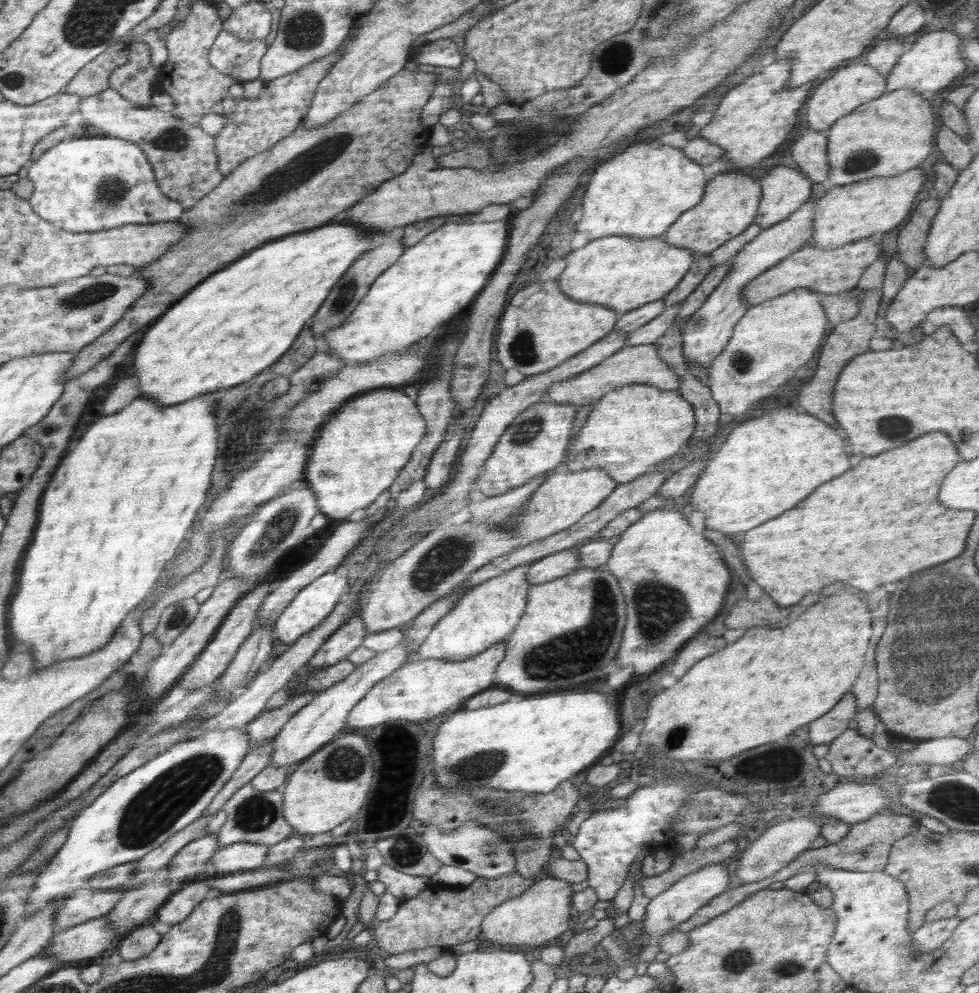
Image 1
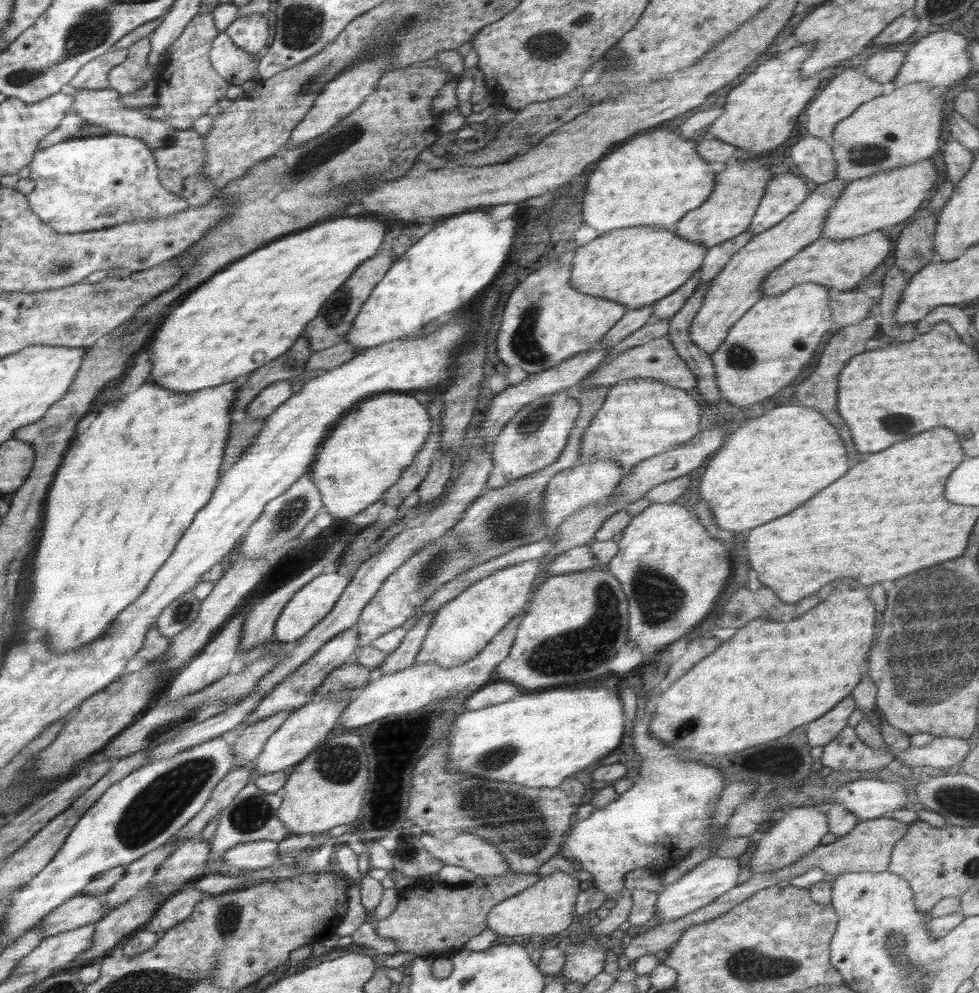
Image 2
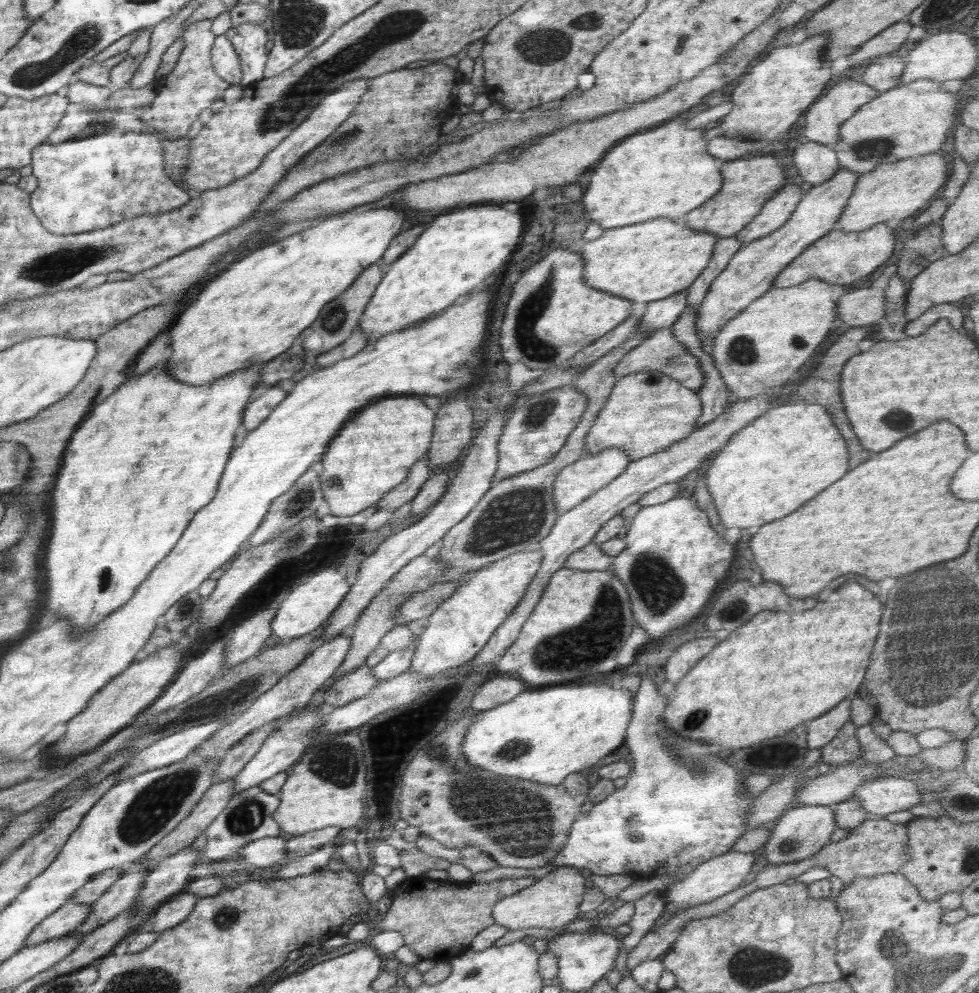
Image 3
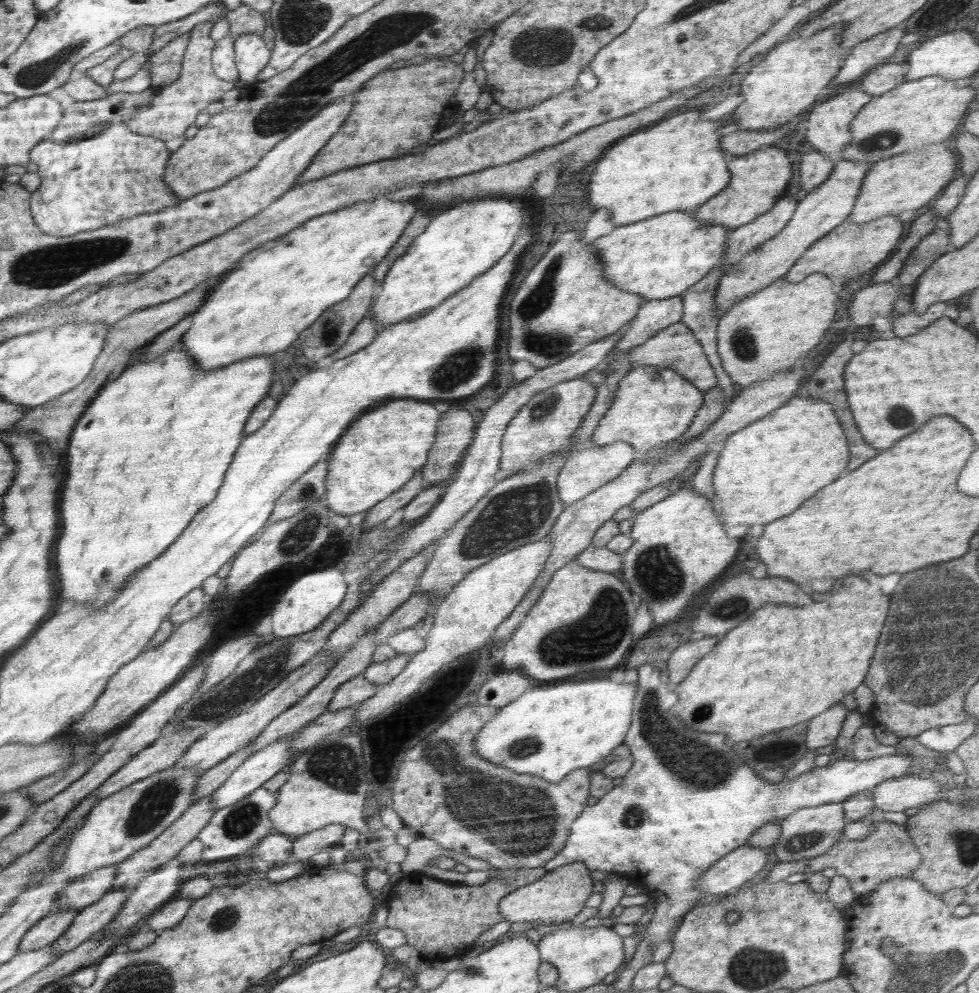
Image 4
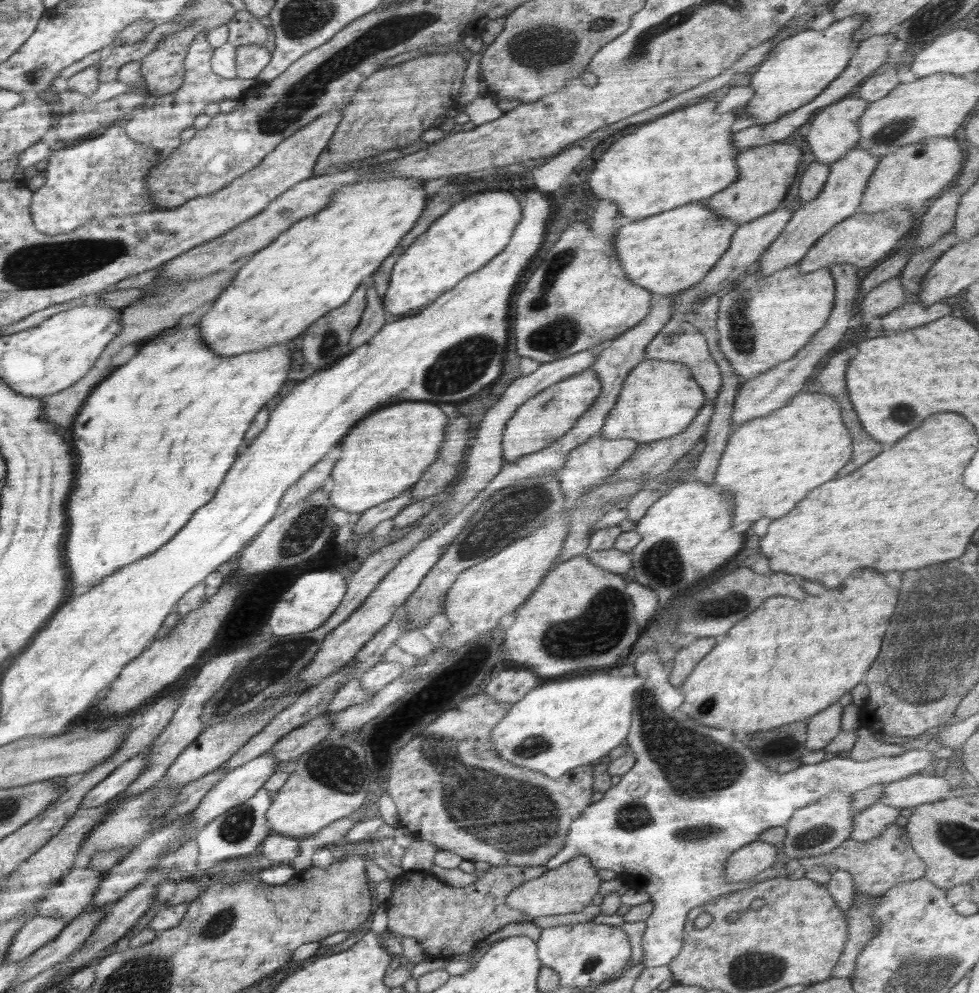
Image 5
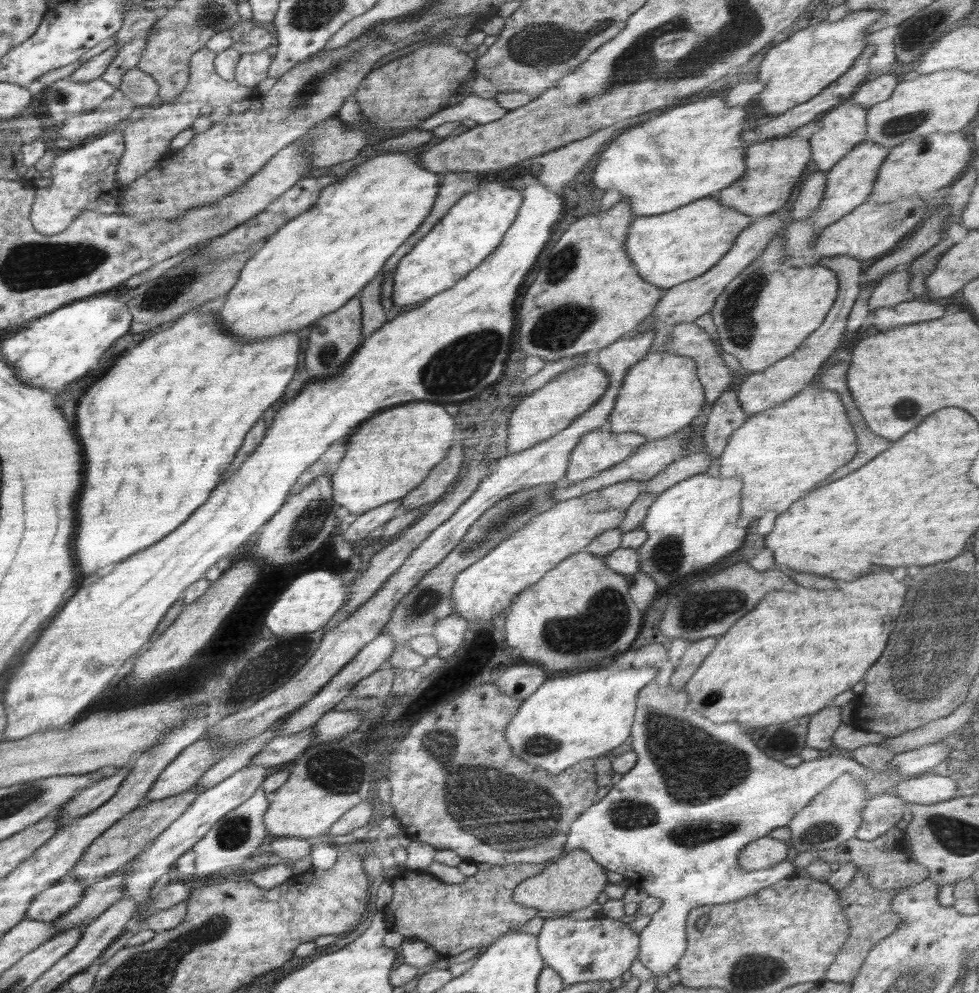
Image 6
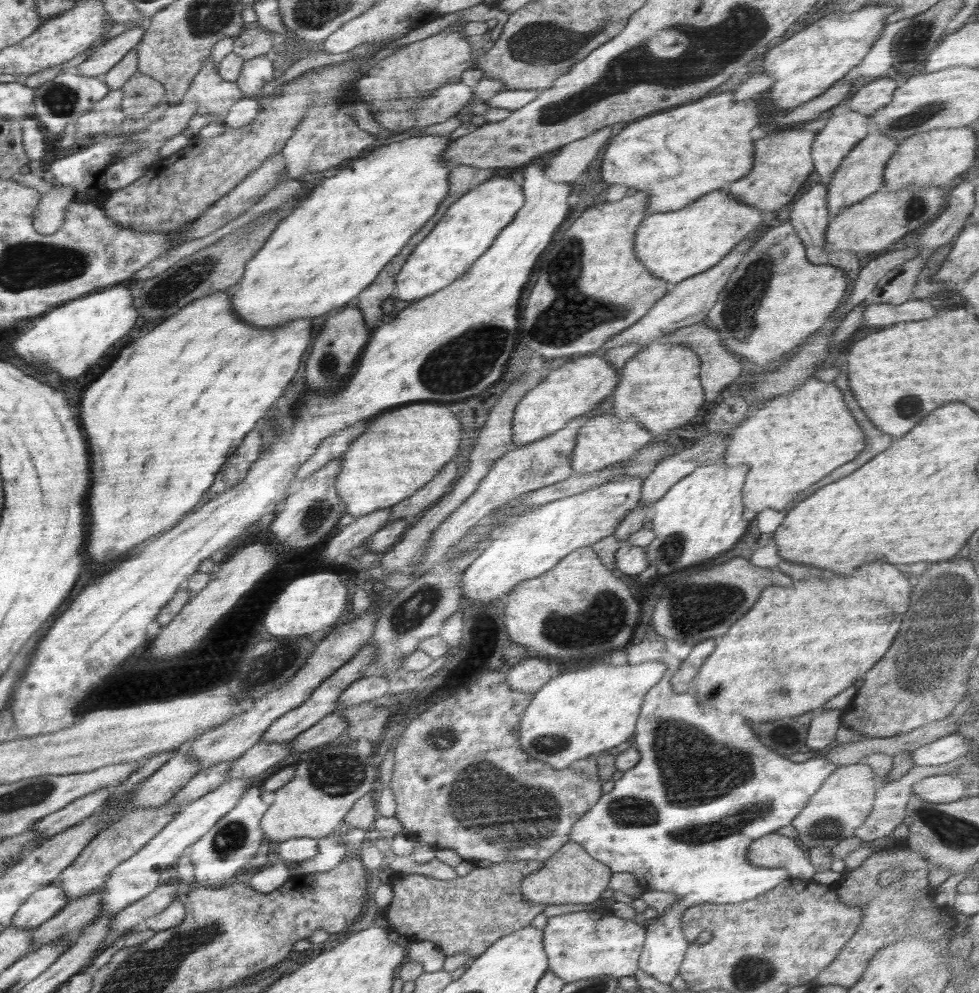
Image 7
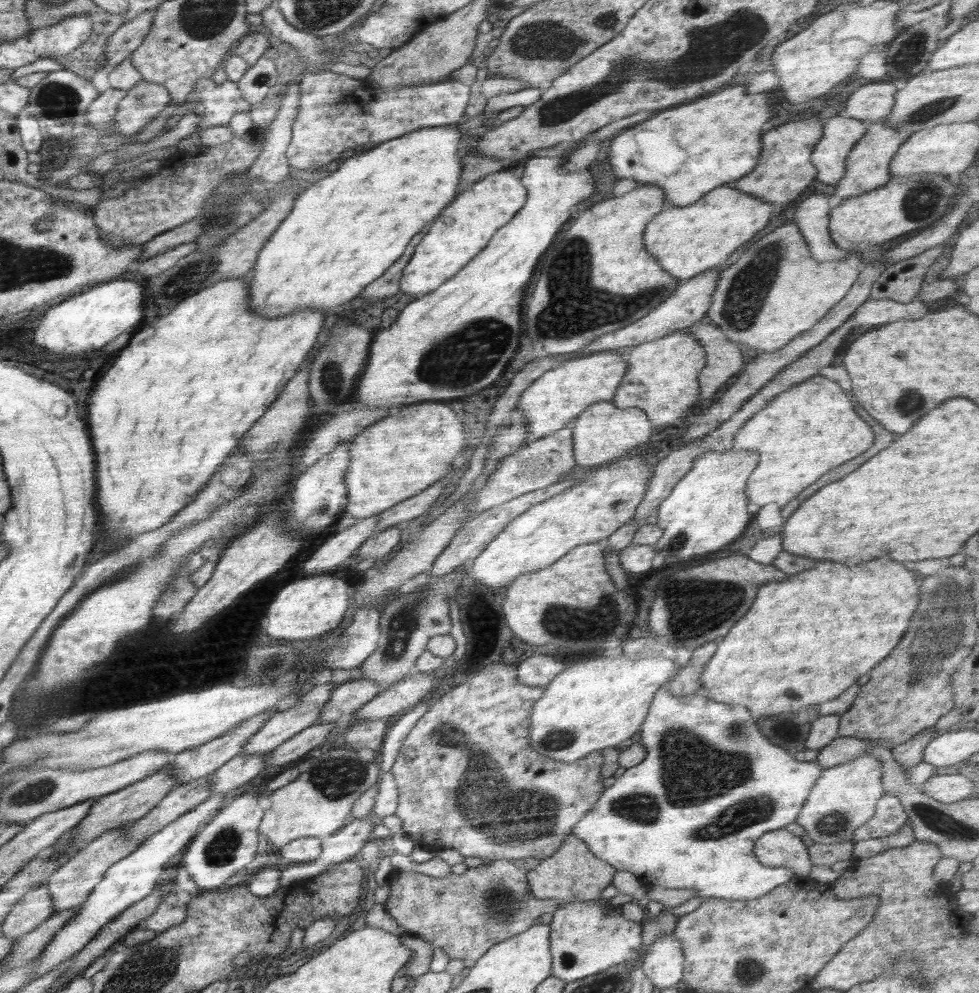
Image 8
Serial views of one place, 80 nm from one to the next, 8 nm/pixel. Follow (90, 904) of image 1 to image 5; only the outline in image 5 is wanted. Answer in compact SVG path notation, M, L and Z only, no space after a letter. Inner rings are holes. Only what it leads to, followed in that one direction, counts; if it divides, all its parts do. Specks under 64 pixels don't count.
M36 915L22 925L14 935L3 964L23 960L42 948L47 942L54 940L66 926L63 918L43 917Z

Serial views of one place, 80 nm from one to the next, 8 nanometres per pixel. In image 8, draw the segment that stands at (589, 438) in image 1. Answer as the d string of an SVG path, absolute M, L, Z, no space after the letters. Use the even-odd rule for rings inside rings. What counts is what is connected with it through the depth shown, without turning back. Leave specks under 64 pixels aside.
M688 328L683 330L628 349L629 369L612 398L618 408L643 410L657 433L686 421L692 414L692 405L700 397L699 374L706 364L706 351L701 342L687 332Z

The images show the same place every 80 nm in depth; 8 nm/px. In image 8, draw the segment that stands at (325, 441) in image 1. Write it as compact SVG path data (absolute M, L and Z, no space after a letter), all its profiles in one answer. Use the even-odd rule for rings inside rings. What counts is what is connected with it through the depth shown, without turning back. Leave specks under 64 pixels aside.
M425 402L404 408L400 406L398 414L390 414L388 418L368 426L362 434L352 439L352 446L349 446L350 464L343 476L347 492L345 500L348 500L347 505L344 505L345 514L358 520L365 519L416 496L418 492L422 492L424 488L428 488L430 484L434 484L452 471L452 460L458 452L463 453L466 440L461 414L456 414L446 404Z

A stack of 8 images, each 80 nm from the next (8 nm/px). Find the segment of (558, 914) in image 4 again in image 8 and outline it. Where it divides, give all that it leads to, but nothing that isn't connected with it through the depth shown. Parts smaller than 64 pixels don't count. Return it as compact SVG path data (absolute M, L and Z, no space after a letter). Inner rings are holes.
M570 834L552 856L539 861L538 866L528 872L527 883L531 893L540 900L560 899L566 903L577 896L584 900L595 900L599 898L603 888L611 884L616 871L618 870L605 860L596 858L584 841Z

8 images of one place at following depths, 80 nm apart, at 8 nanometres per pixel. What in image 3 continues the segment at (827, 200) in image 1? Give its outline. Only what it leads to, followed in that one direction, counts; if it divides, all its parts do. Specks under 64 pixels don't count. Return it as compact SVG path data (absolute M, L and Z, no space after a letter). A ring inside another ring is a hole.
M941 151L881 164L858 177L846 208L833 230L862 232L881 222L901 222L927 206L932 195L936 194L948 177L948 161Z

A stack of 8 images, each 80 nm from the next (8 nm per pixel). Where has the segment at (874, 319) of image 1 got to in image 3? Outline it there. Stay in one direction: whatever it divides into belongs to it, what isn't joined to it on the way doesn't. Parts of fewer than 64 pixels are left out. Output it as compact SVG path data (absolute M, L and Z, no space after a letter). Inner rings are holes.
M870 323L864 326L848 329L844 334L841 334L834 341L834 344L826 350L826 354L824 354L822 361L819 363L816 370L811 373L812 378L806 378L797 391L799 400L803 400L808 404L822 404L824 408L828 408L828 414L832 416L832 422L836 424L836 428L846 441L850 456L848 463L848 468L850 468L850 470L856 468L856 466L862 464L865 460L868 460L868 458L872 456L872 451L866 450L860 444L860 441L849 422L849 418L846 418L846 414L844 414L845 406L843 405L841 397L841 372L849 358L861 354L860 350L858 350L858 342L862 342L862 340L868 338L876 328L876 324Z

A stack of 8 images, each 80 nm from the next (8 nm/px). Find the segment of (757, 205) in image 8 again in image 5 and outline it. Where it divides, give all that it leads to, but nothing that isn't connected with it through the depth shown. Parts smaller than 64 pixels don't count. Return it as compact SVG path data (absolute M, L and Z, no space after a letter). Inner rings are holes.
M705 201L685 204L685 206L621 226L615 234L613 246L615 257L619 260L625 277L629 278L632 284L645 288L654 295L669 298L701 282L728 250L731 236L737 231L738 226L738 222L732 219L718 217L712 209L708 209Z

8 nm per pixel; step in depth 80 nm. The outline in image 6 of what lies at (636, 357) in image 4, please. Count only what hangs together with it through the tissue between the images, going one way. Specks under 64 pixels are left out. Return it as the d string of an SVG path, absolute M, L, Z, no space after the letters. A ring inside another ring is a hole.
M687 322L659 328L655 331L653 340L651 350L656 353L678 354L695 360L697 377L702 383L706 403L712 404L728 388L733 372L716 353L715 344L711 341L709 334L697 324Z

